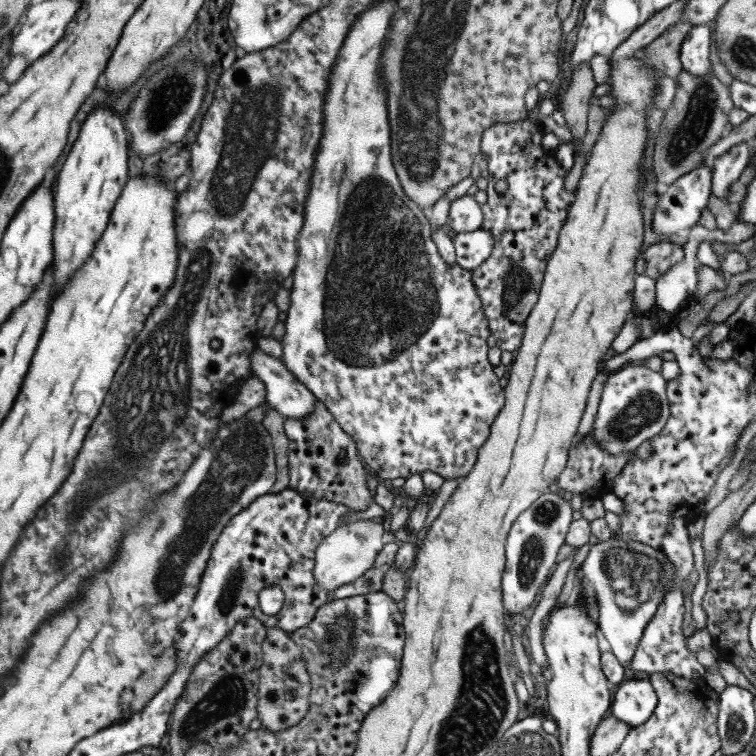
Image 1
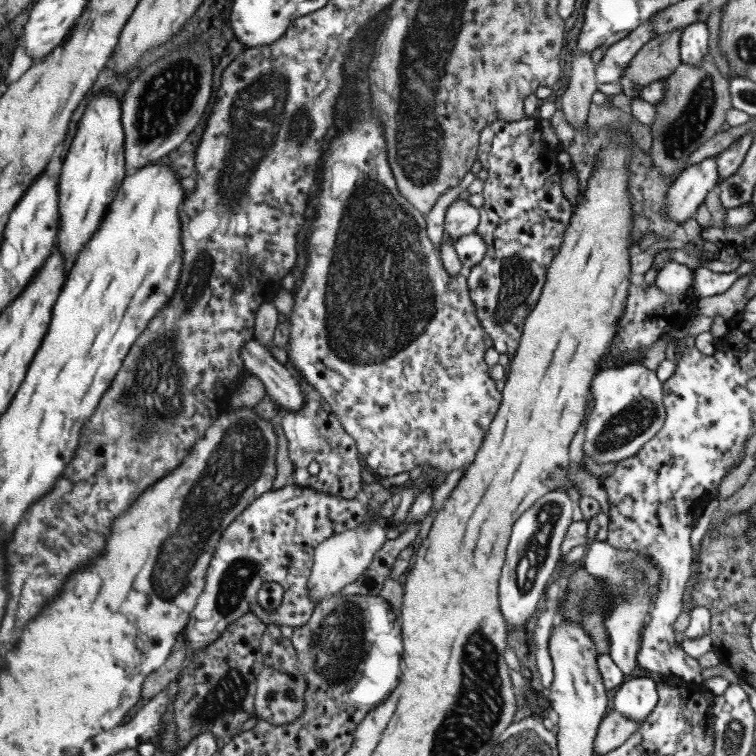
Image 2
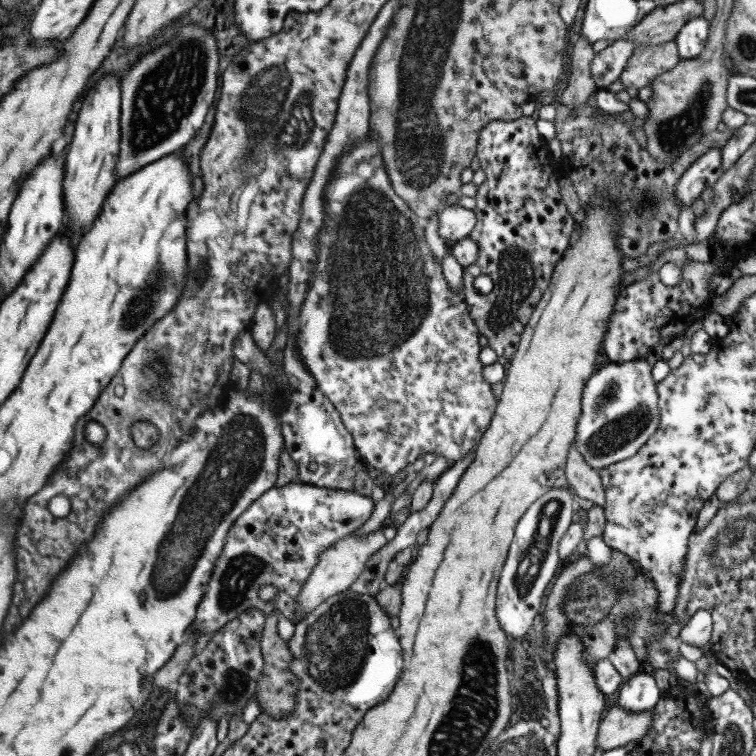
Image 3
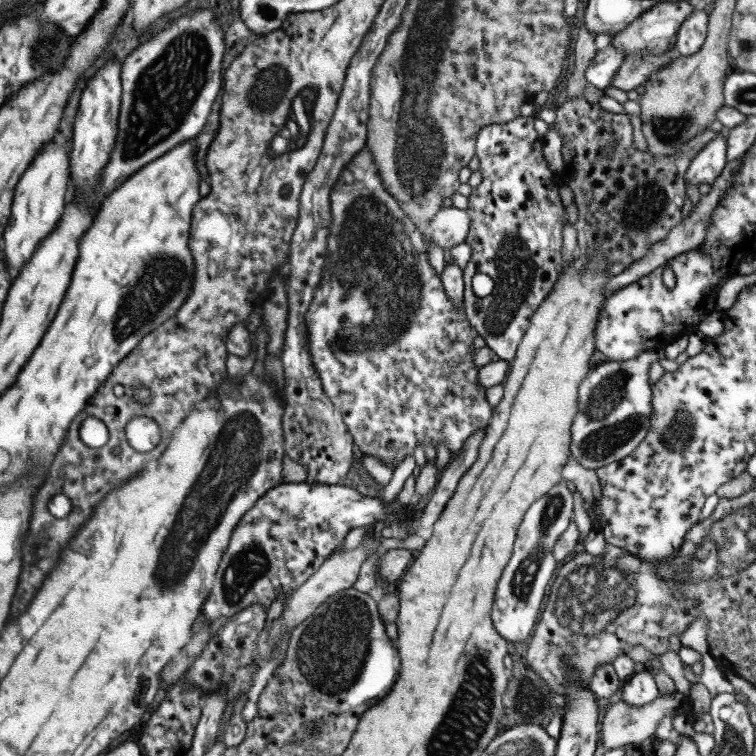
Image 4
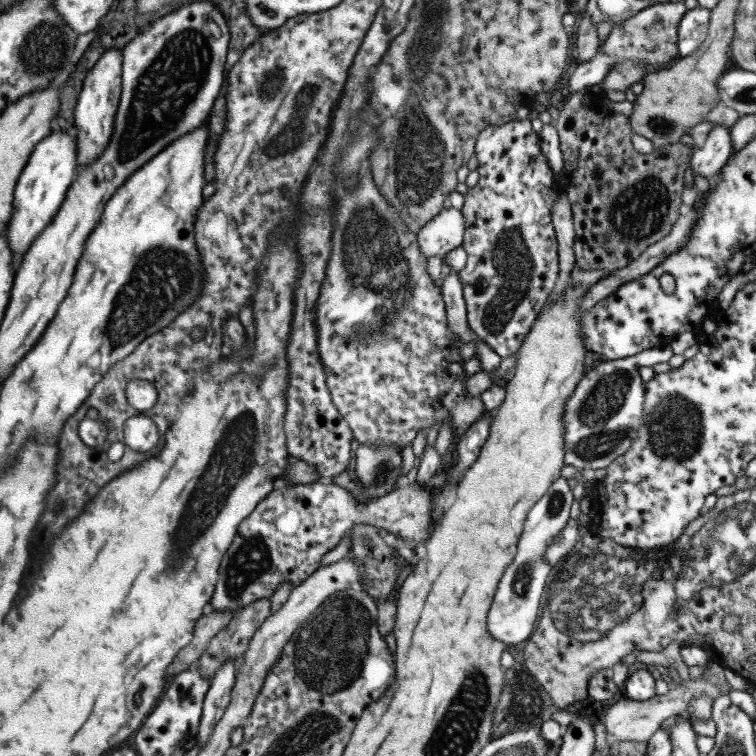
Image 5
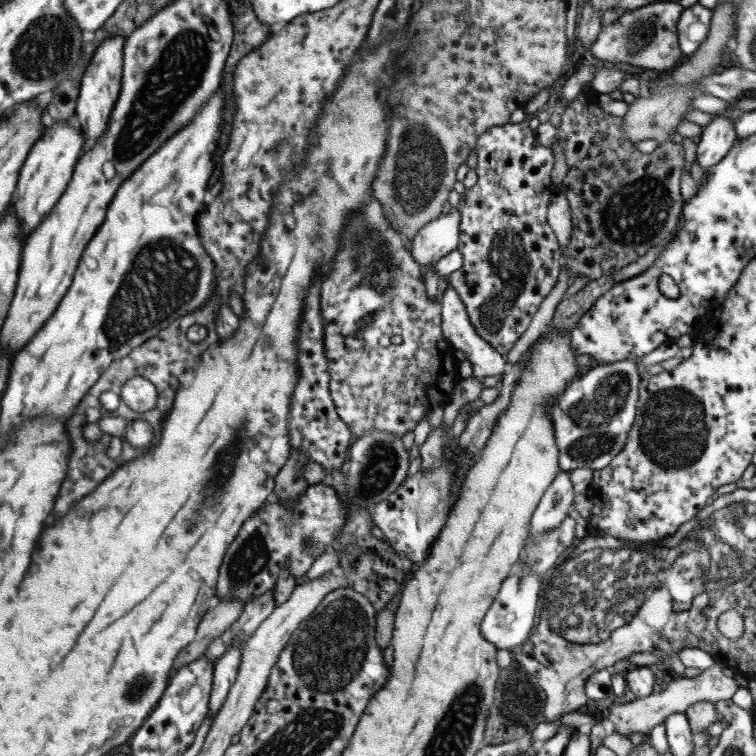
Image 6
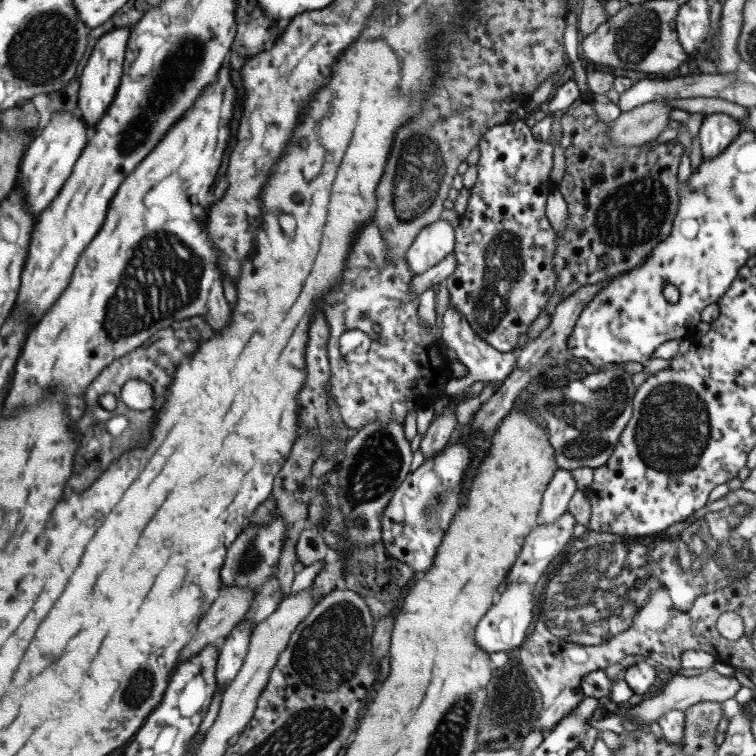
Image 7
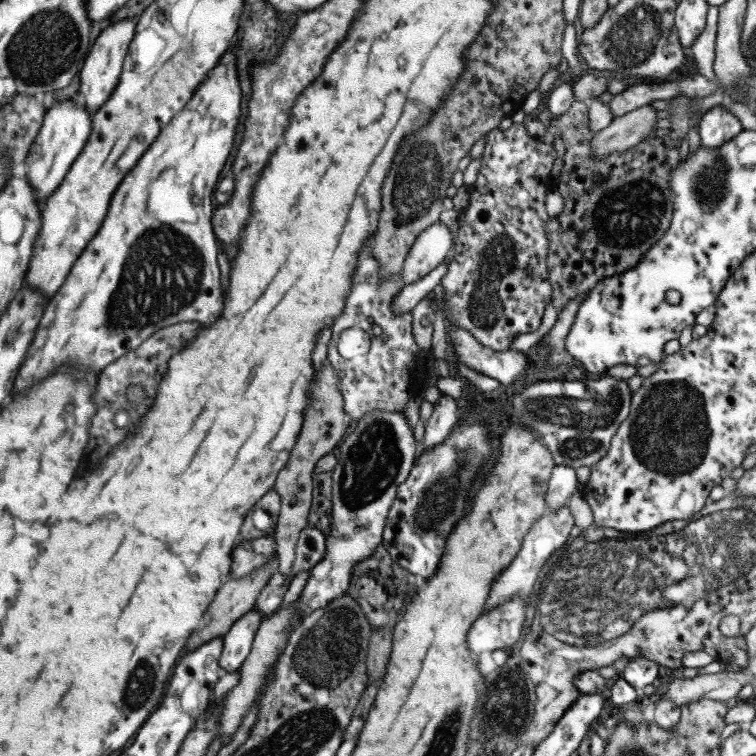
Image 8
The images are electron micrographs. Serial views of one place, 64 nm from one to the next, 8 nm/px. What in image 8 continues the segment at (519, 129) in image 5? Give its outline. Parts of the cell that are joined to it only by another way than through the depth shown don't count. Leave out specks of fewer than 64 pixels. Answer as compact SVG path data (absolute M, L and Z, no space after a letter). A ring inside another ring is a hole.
M535 110L531 111L527 117L524 116L523 111L518 111L514 121L507 129L499 131L498 127L496 127L485 134L487 136L487 141L480 156L479 172L476 176L476 180L468 188L468 204L465 206L465 210L461 212L461 226L457 228L457 235L455 236L453 260L447 264L447 272L445 272L445 276L441 278L441 282L439 282L444 293L443 310L445 320L467 331L477 343L483 345L485 348L495 351L504 351L511 348L511 342L519 334L533 333L536 331L541 323L543 310L545 310L545 306L550 302L551 296L551 283L549 283L549 279L547 279L548 242L545 230L545 221L549 216L544 207L544 198L548 191L547 180L549 180L551 164L553 164L556 155L552 146L543 144L543 140L537 142L537 140L533 140L533 137L529 137L529 135L525 133L522 124L529 120L537 120L537 113Z

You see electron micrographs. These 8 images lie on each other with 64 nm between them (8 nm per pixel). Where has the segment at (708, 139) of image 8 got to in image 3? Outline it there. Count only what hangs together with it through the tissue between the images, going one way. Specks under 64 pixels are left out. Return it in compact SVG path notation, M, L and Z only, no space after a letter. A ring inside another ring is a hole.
M708 148L698 156L675 183L674 193L680 204L680 211L689 208L694 198L700 196L704 188L711 187L721 176L720 148Z

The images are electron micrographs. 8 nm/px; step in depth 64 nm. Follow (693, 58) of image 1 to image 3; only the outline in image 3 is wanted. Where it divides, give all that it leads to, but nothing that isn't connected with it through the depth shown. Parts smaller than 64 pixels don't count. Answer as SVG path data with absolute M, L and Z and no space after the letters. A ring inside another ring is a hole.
M701 15L685 22L674 38L680 59L697 58L704 50L707 35L708 21Z

